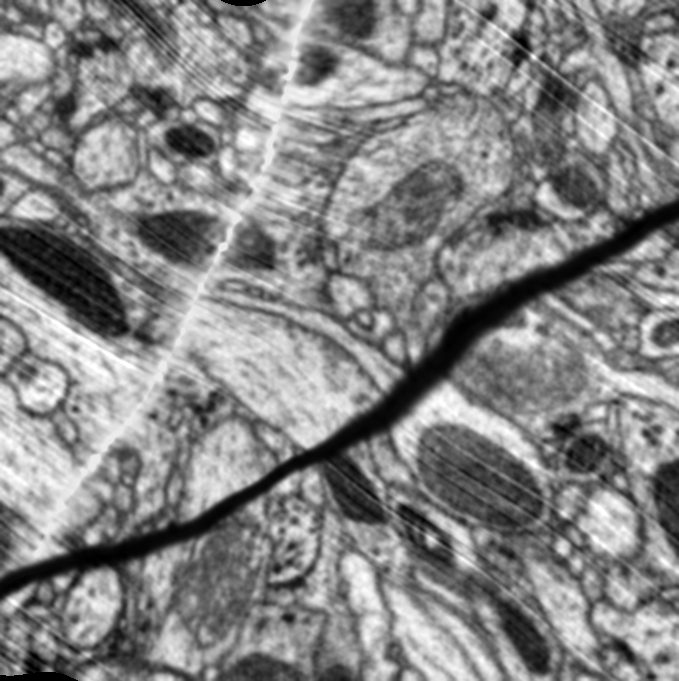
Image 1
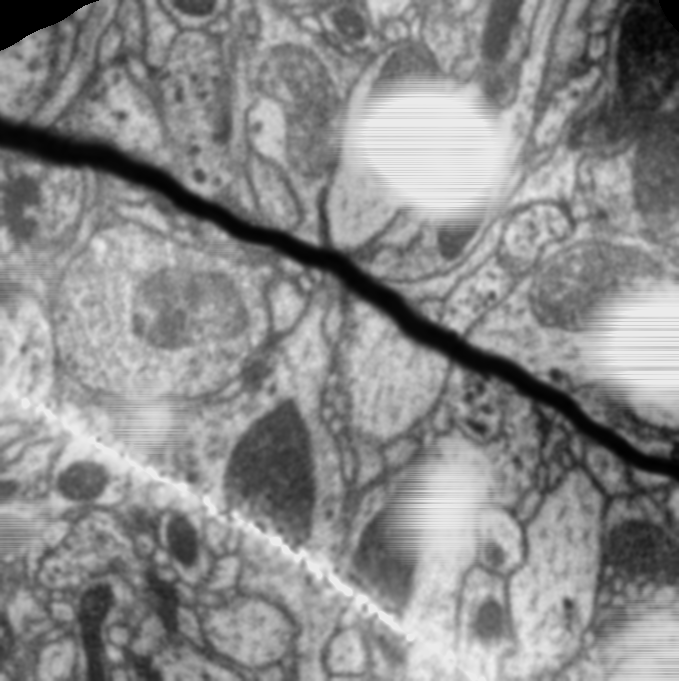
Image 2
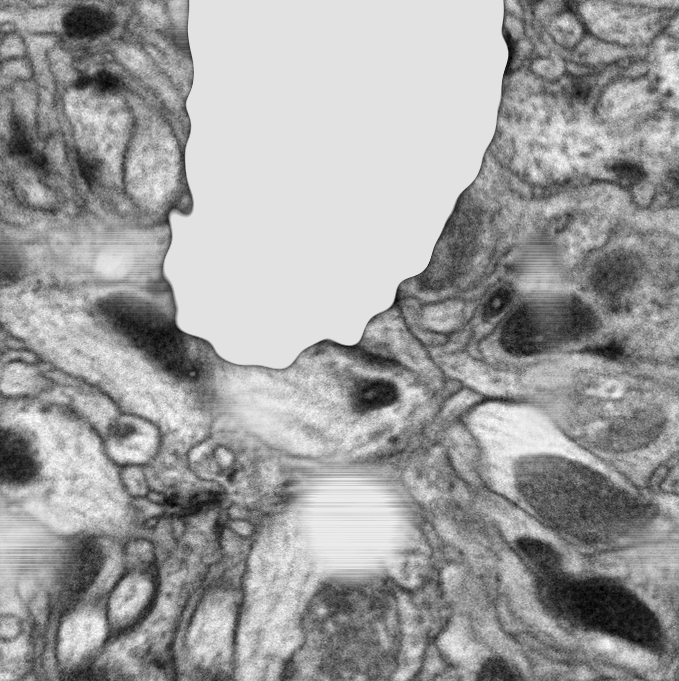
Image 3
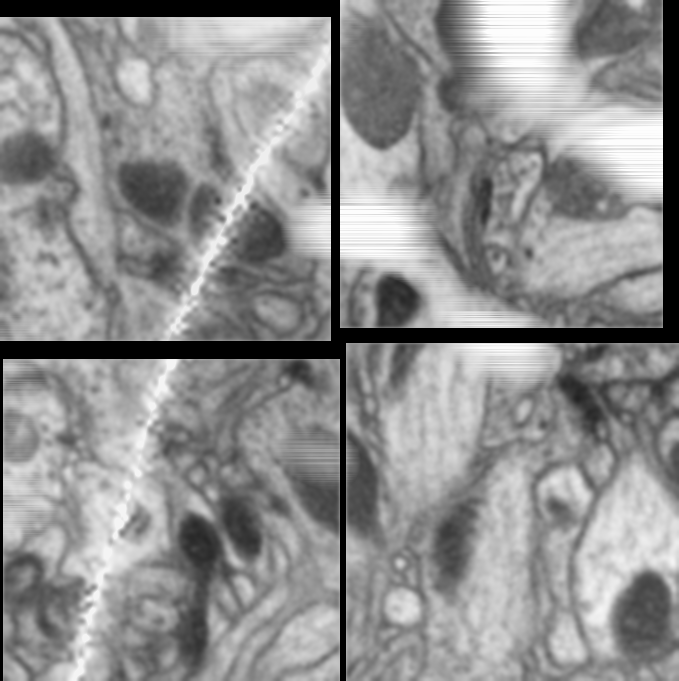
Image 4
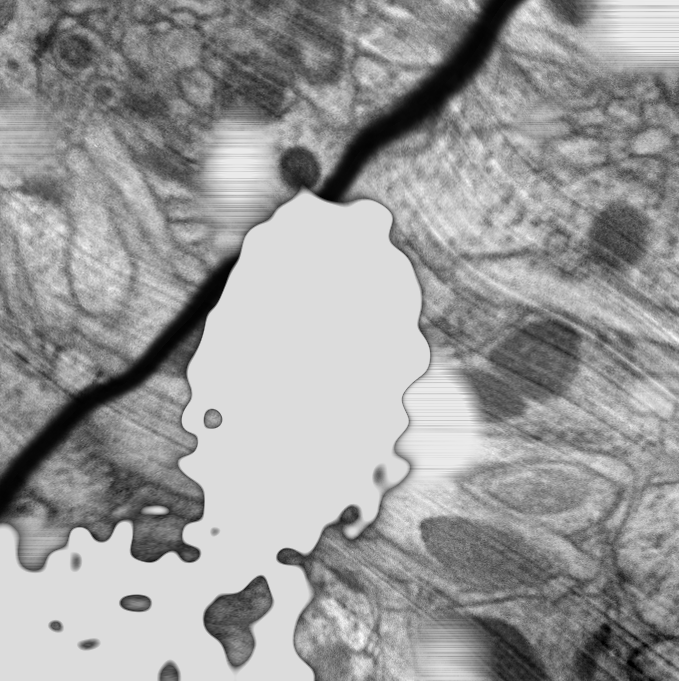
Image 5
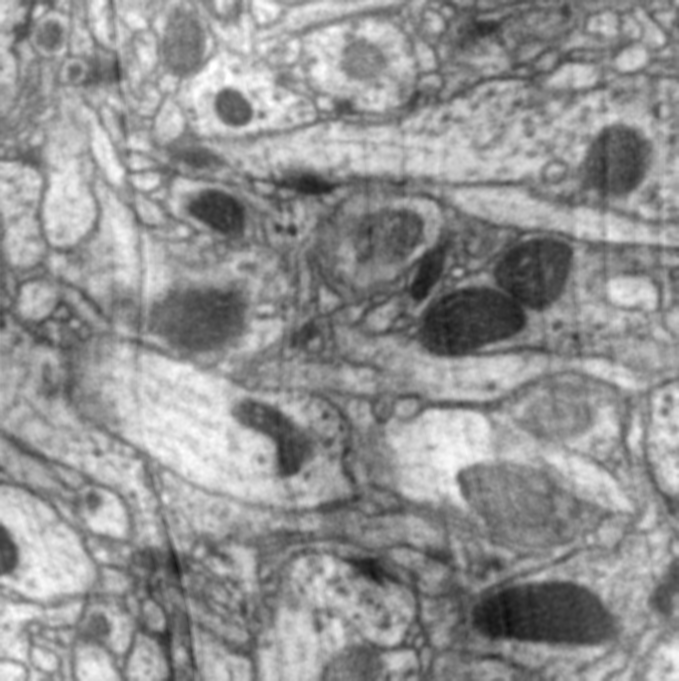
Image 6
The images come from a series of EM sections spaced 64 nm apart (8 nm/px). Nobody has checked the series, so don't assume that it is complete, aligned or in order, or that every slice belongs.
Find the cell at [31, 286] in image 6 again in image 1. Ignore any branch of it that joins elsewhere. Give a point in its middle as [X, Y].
[36, 206]

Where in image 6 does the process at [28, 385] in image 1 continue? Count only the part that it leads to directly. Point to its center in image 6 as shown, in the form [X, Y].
[106, 513]

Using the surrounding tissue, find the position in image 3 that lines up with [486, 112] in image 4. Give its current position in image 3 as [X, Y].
[493, 568]

